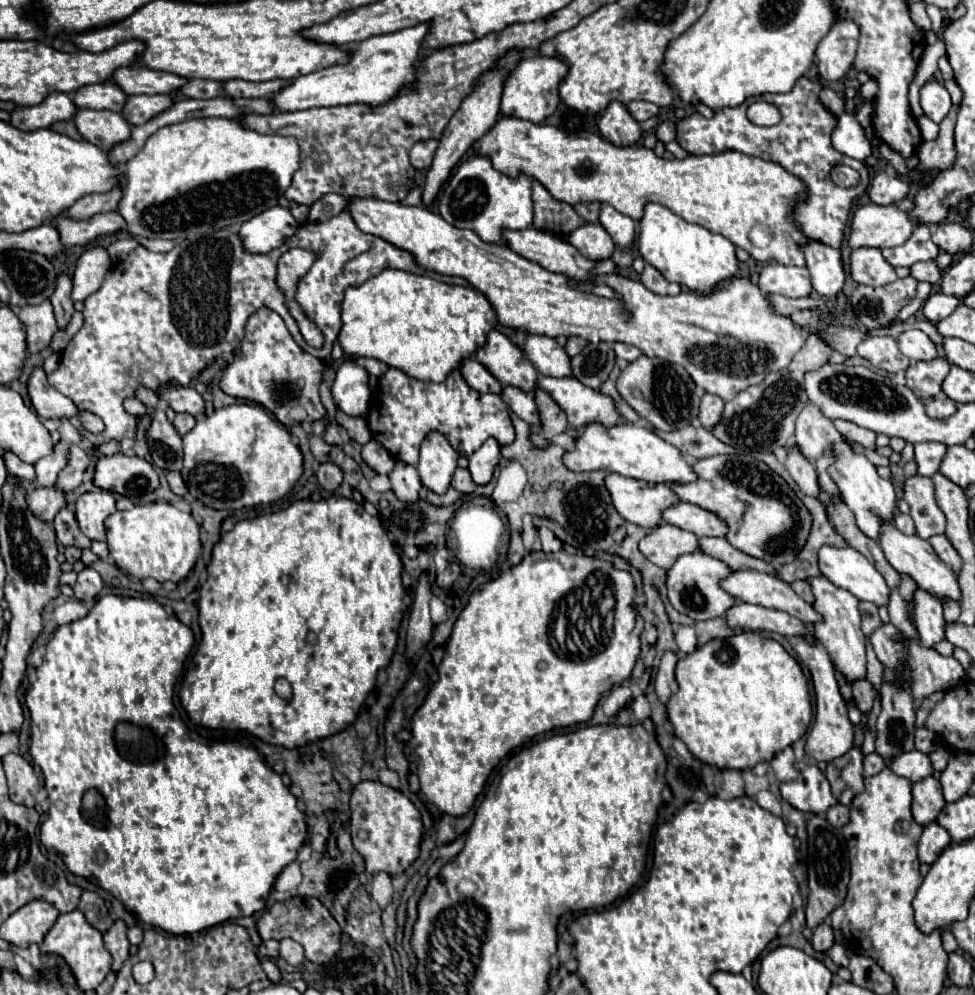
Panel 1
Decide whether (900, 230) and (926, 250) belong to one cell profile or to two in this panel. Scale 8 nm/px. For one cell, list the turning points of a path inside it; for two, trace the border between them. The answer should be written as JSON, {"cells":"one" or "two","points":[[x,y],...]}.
{"cells":"two","points":[[882,250],[905,243],[913,234],[914,224]]}

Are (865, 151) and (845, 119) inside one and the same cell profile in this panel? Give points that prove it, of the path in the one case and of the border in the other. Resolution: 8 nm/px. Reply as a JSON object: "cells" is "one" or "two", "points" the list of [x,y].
{"cells":"one","points":[[856,140]]}

